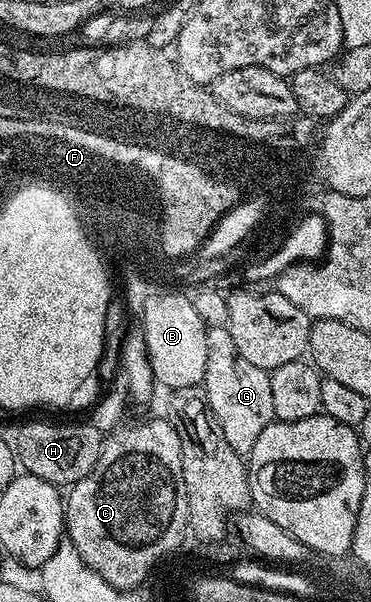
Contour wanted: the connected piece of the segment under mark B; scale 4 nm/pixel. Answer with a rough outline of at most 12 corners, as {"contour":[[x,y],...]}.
{"contour":[[189,297],[147,301],[146,353],[162,387],[204,384],[207,328]]}

